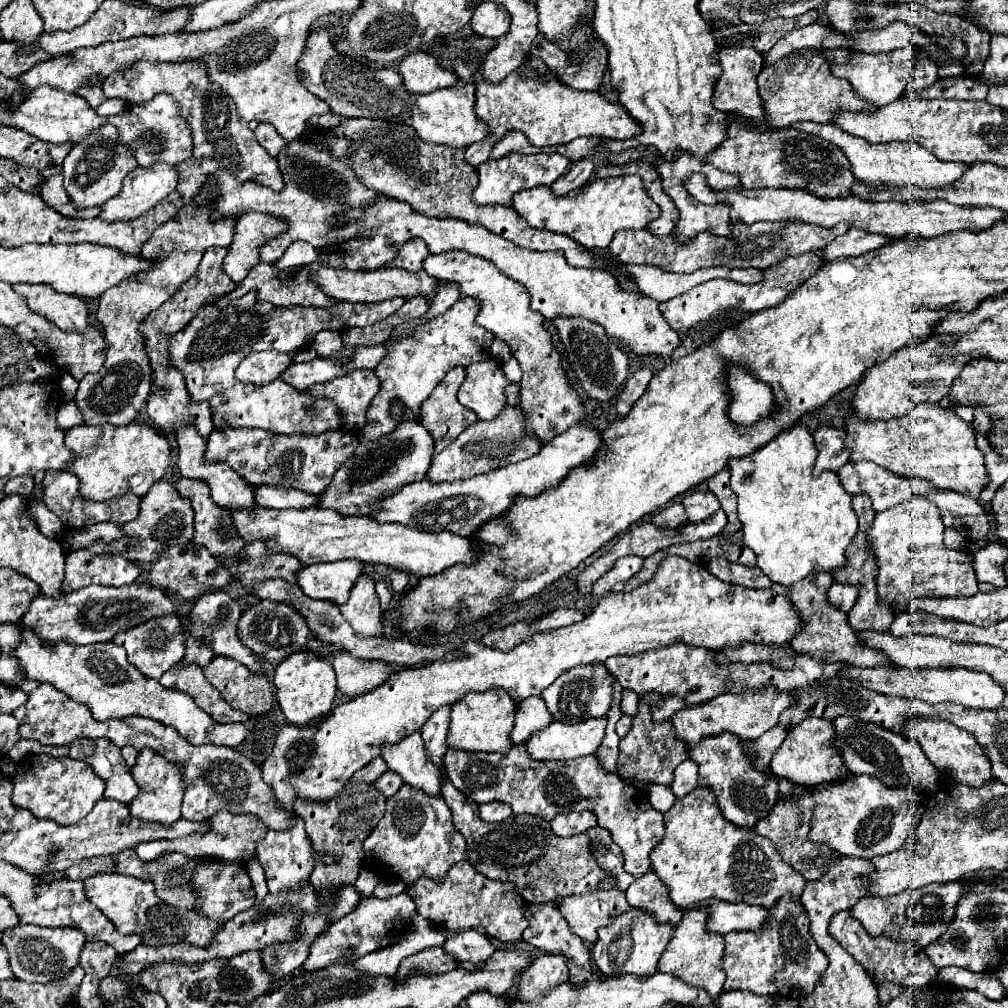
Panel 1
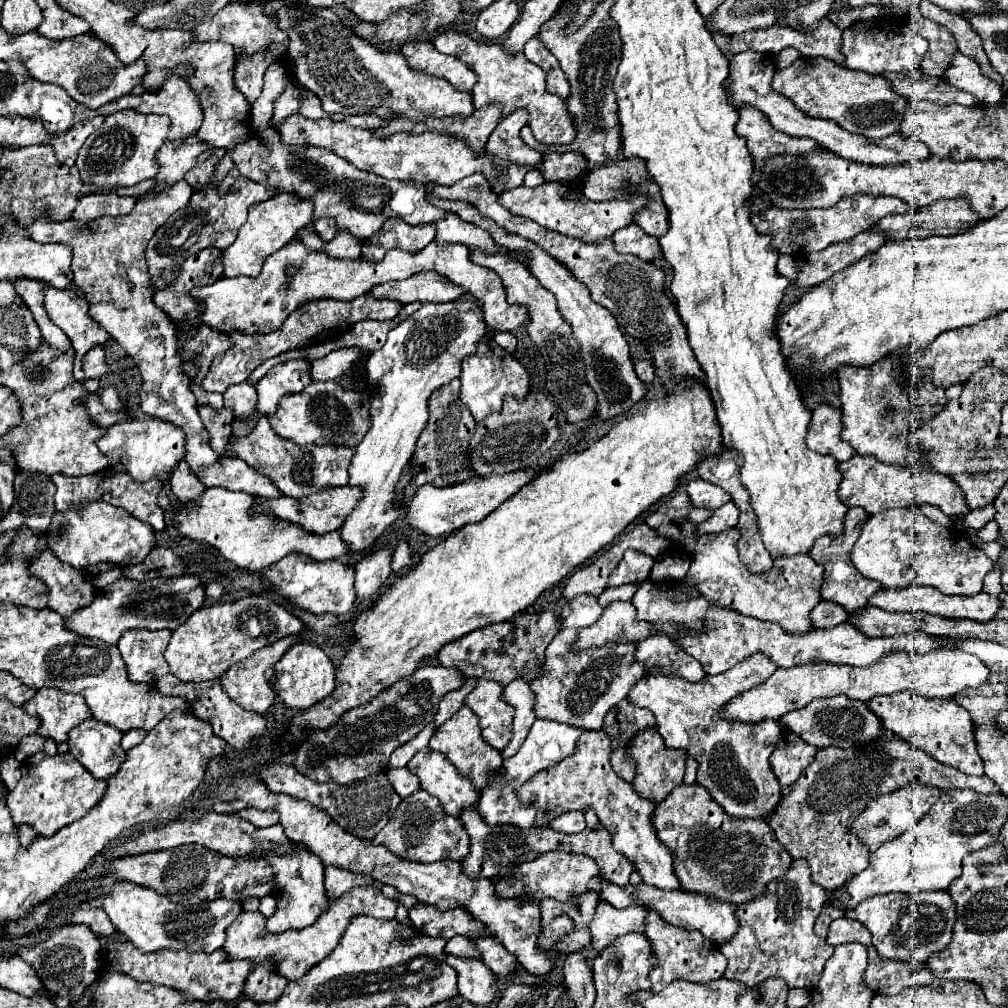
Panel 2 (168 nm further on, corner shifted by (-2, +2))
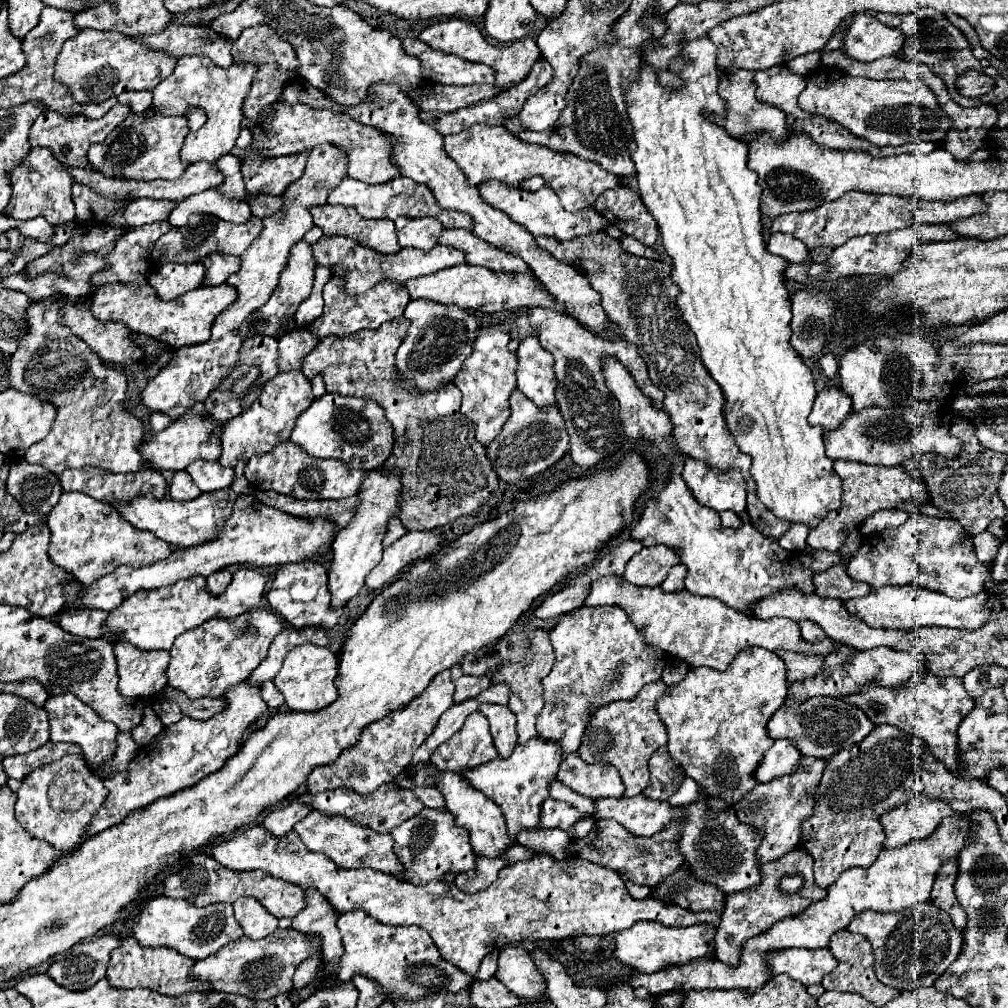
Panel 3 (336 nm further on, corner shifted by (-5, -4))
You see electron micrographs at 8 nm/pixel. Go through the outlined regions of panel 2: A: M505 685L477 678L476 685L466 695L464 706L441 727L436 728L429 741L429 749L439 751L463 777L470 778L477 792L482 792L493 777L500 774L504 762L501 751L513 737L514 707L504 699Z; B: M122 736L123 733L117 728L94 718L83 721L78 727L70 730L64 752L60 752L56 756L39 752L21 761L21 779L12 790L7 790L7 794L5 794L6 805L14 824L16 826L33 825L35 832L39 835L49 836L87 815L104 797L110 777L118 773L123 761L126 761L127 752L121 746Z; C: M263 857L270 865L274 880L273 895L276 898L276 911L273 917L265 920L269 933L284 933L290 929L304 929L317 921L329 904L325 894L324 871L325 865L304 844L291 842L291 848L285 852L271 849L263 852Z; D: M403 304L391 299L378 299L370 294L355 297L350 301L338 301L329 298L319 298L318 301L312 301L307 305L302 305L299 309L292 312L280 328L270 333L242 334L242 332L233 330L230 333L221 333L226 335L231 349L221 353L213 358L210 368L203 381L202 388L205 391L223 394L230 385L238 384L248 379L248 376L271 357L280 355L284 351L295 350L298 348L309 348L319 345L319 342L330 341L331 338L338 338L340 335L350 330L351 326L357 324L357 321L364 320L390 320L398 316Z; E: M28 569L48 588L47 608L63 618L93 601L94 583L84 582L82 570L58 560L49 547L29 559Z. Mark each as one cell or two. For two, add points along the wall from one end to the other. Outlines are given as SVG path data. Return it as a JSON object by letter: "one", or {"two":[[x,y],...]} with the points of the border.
{"A":{"two":[[464,706],[477,718],[477,725],[481,736],[500,751]]},"B":{"two":[[65,751],[73,756],[93,776],[107,781]]},"C":"one","D":"one","E":"one"}

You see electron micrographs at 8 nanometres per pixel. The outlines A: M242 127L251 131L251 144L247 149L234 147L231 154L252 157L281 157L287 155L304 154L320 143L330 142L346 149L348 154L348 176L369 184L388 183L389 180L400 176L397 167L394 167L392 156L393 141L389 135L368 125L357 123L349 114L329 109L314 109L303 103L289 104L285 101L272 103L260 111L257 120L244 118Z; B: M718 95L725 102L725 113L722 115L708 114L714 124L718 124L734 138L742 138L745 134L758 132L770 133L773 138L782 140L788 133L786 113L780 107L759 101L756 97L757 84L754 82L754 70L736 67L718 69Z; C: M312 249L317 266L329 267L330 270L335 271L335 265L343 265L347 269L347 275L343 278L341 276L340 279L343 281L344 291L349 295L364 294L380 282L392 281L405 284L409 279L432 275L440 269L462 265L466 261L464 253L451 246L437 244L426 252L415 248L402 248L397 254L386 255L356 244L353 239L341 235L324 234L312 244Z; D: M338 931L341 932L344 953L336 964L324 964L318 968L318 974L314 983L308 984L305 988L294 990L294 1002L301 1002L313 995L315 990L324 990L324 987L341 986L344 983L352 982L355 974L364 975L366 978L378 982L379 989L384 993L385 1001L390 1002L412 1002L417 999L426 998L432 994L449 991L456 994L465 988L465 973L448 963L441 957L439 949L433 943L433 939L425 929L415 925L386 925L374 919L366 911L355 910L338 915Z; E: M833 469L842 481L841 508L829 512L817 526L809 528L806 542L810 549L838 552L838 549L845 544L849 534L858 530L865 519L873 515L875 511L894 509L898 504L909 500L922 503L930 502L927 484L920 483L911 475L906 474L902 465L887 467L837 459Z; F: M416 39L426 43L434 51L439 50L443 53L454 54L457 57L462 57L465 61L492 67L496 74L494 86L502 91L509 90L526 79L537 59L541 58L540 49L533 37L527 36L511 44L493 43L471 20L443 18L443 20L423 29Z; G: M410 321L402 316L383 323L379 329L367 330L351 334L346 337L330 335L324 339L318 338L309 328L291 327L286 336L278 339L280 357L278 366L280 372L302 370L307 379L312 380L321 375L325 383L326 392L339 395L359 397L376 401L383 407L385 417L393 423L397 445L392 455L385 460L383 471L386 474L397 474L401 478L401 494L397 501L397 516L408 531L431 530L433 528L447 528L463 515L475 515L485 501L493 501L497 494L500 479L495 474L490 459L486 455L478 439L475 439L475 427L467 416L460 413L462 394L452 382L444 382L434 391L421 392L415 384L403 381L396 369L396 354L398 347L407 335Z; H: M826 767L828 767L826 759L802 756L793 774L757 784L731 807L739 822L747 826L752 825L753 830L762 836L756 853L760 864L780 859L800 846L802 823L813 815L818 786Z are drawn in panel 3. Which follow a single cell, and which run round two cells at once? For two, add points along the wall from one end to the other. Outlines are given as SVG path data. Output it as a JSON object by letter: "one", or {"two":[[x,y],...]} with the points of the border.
{"A":"one","B":"one","C":"one","D":"one","E":"one","F":"one","G":{"two":[[320,339],[313,350],[302,360],[302,369]]},"H":"one"}

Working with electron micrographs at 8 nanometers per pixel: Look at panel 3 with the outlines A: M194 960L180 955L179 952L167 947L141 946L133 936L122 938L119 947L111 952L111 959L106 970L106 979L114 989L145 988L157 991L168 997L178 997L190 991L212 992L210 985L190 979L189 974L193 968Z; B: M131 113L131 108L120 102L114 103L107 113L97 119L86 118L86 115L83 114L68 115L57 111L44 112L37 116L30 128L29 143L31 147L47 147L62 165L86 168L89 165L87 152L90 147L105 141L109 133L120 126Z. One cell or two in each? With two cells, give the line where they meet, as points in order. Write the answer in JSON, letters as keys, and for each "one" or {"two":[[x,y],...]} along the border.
{"A":"one","B":"one"}

